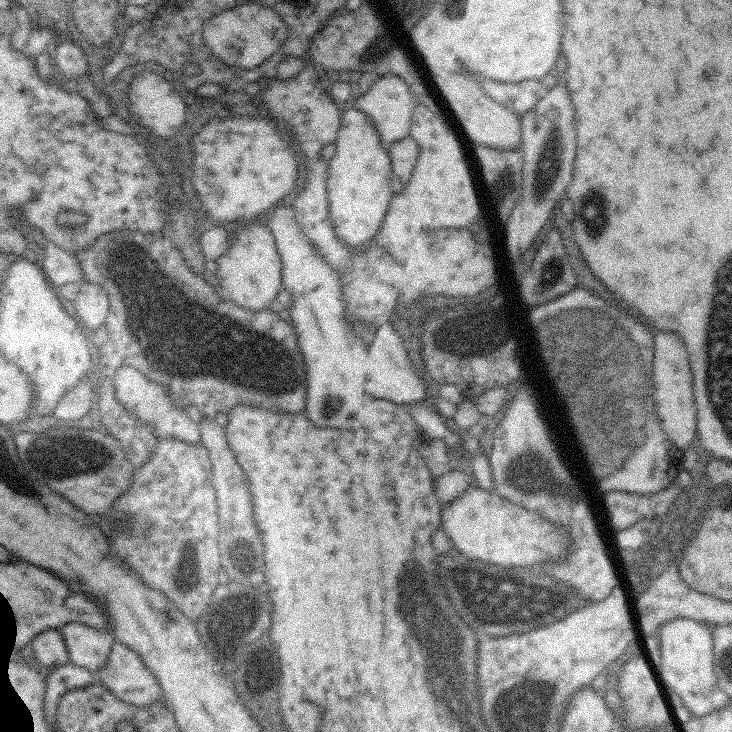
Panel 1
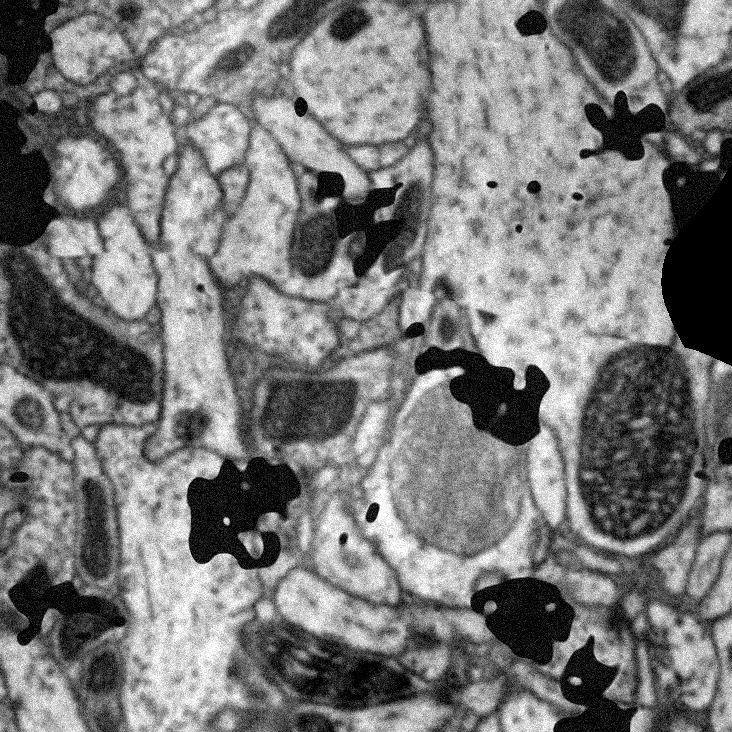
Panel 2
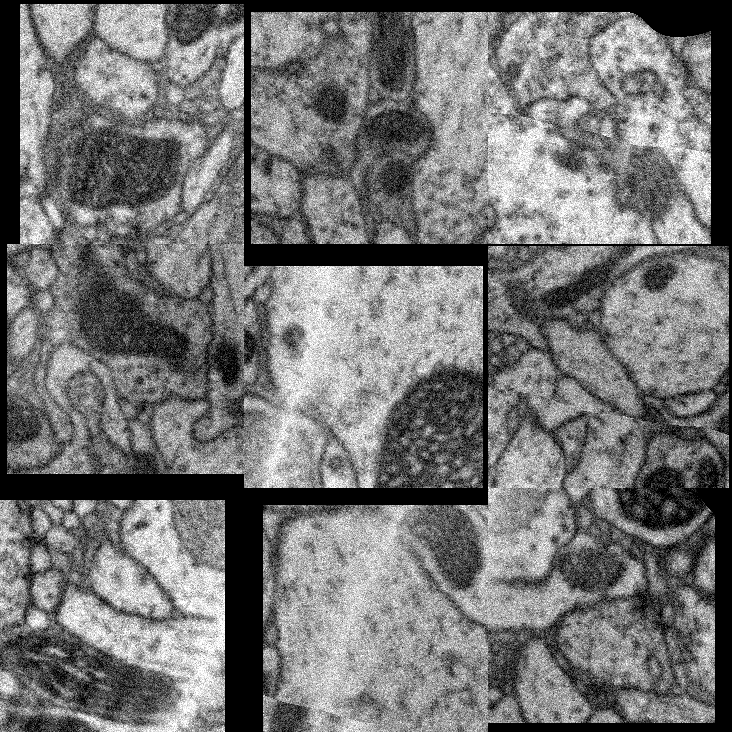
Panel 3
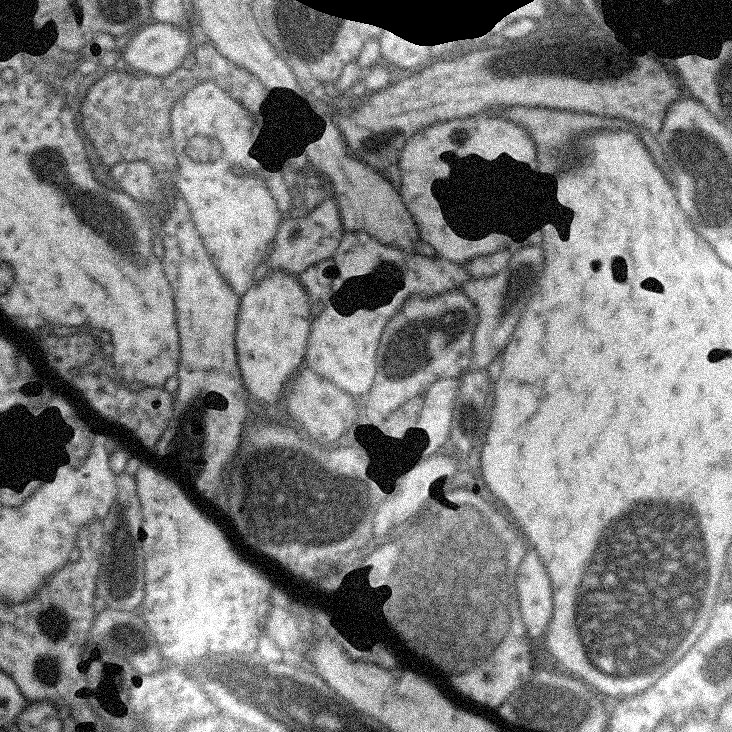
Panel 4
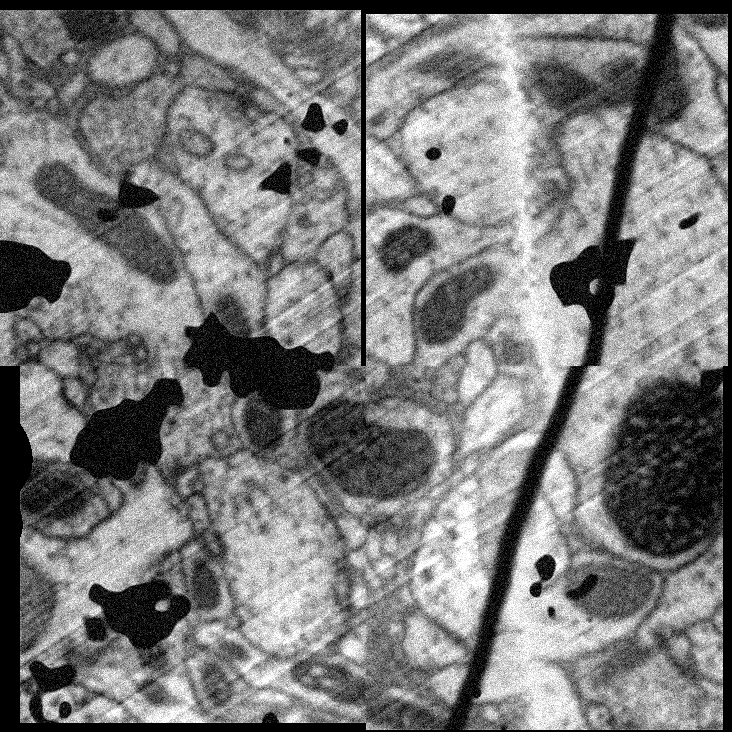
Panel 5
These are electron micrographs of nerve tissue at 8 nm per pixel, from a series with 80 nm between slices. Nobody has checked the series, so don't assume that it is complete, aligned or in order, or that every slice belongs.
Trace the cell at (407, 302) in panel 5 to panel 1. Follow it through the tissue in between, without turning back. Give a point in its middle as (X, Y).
(435, 189)

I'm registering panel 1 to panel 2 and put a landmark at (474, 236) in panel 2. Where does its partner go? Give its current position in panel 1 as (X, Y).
(623, 165)

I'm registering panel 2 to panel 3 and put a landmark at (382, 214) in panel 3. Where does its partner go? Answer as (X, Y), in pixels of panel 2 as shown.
(95, 699)

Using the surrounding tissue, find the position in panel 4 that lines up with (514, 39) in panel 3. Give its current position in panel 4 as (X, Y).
(91, 95)

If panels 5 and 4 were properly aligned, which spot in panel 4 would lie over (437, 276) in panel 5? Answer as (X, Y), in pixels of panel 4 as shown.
(412, 313)

